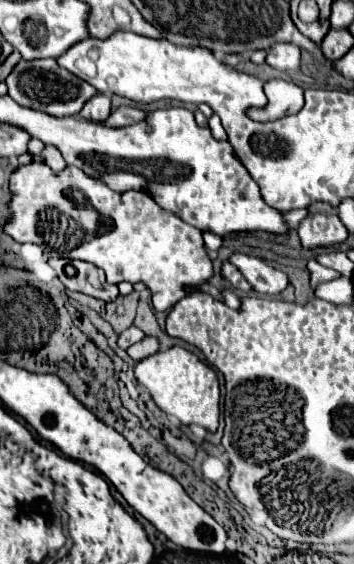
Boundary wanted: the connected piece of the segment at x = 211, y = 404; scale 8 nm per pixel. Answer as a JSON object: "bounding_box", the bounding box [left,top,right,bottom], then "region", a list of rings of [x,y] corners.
{"bounding_box":[135,346,219,432],"region":[[[173,346],[169,350],[159,350],[143,360],[137,362],[135,366],[135,376],[139,384],[143,384],[155,404],[179,418],[181,424],[199,424],[207,428],[209,432],[215,432],[219,426],[219,382],[217,374],[211,366],[201,362],[193,352],[185,350],[183,346]]]}

